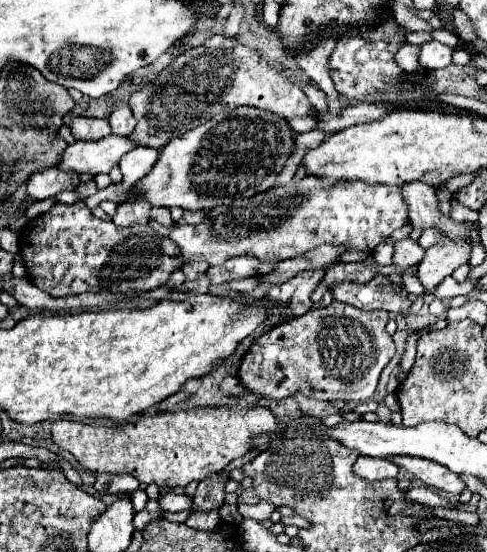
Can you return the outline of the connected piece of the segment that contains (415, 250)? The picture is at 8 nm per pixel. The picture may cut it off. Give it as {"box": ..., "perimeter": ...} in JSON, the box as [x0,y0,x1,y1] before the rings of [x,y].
{"box":[392,237,424,273],"perimeter":[[[410,237],[394,243],[394,263],[392,265],[396,267],[396,273],[404,273],[408,267],[418,265],[422,257],[424,257],[424,249]]]}

